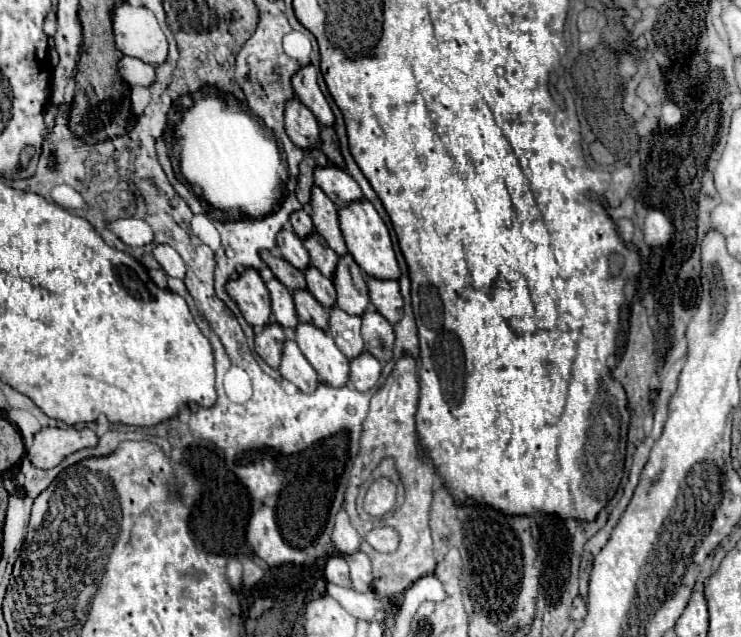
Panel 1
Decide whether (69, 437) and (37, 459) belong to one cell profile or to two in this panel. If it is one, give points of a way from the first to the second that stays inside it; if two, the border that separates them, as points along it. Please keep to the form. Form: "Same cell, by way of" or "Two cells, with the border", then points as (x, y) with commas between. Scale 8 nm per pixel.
Same cell, by way of (53, 446)

